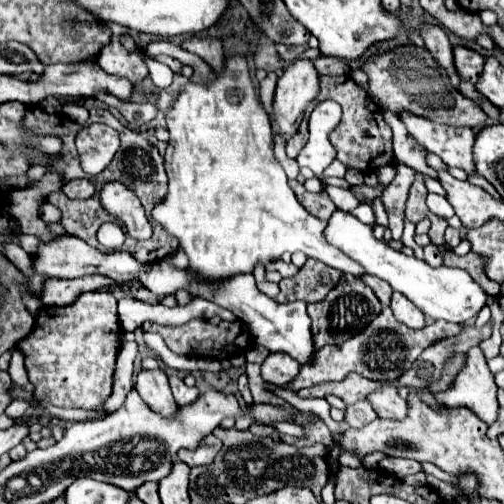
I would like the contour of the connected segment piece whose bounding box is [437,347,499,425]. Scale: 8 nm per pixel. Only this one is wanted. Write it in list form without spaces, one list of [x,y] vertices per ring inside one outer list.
[[[479,347],[469,349],[467,367],[457,375],[453,387],[443,395],[437,395],[437,401],[449,407],[467,407],[477,411],[481,419],[491,425],[497,419],[499,403],[497,403],[497,385],[493,381],[493,373],[489,371],[485,357]]]

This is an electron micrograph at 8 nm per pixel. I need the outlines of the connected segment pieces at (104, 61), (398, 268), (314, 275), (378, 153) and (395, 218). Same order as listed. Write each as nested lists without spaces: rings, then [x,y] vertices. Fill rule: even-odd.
[[[105,23],[111,31],[113,31],[113,41],[99,53],[97,63],[101,65],[101,69],[109,75],[115,77],[123,77],[129,79],[133,87],[137,87],[147,75],[147,65],[141,57],[139,51],[127,51],[121,43],[123,35],[131,35],[131,31],[123,25],[115,25],[115,23]]]
[[[335,211],[329,219],[329,225],[325,229],[325,237],[331,245],[339,247],[343,253],[347,253],[351,259],[361,263],[367,273],[387,281],[395,291],[403,293],[407,299],[411,299],[417,307],[423,309],[427,317],[433,319],[445,319],[451,323],[465,323],[471,317],[475,317],[487,303],[487,293],[471,279],[471,275],[465,269],[459,267],[431,267],[429,263],[415,259],[413,255],[405,255],[401,251],[395,251],[385,245],[385,241],[379,241],[373,237],[373,229],[359,219],[351,217],[345,211]]]
[[[307,259],[307,263],[301,267],[301,271],[295,275],[295,277],[289,277],[289,279],[281,279],[279,283],[279,295],[275,297],[275,301],[297,301],[297,299],[303,299],[303,301],[319,301],[319,299],[325,299],[327,291],[331,291],[331,287],[339,281],[341,273],[315,261],[315,259]],[[321,273],[329,273],[331,281],[329,283],[321,283],[319,275]]]
[[[349,75],[343,77],[321,77],[321,91],[317,95],[319,101],[337,101],[343,109],[341,121],[335,131],[331,131],[329,141],[337,149],[339,161],[345,163],[351,169],[359,169],[363,173],[375,171],[379,165],[387,165],[393,161],[393,149],[391,149],[391,127],[385,123],[381,109],[371,101],[367,91],[363,91]]]
[[[397,167],[397,175],[393,183],[383,191],[383,205],[389,211],[389,229],[395,241],[401,241],[403,235],[403,209],[407,201],[407,191],[415,179],[415,171],[411,167]]]

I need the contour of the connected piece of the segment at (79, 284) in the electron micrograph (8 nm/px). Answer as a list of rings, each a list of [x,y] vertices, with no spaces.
[[[81,277],[81,279],[49,278],[45,281],[44,293],[41,297],[46,307],[63,307],[71,305],[81,293],[99,291],[105,285],[113,285],[115,281],[103,277]]]

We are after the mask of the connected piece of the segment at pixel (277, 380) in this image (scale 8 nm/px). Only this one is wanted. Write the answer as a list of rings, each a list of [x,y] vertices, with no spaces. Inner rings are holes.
[[[269,353],[261,365],[261,375],[267,383],[285,387],[299,375],[299,363],[283,353]]]

